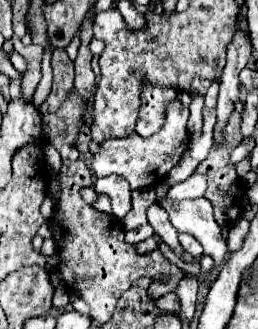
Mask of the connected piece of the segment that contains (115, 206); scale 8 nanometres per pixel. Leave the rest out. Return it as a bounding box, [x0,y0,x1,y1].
[94,177,132,217]

